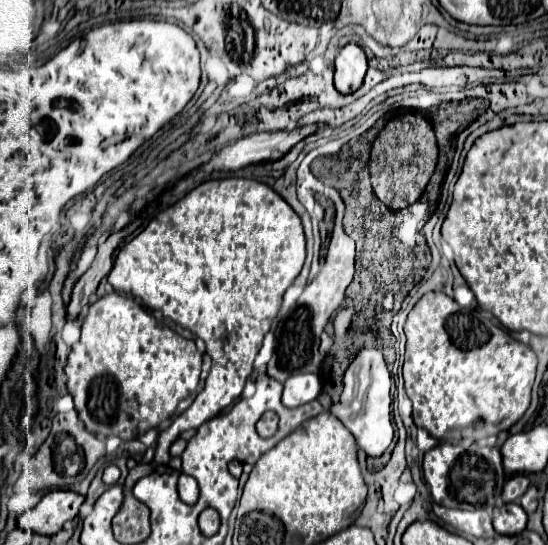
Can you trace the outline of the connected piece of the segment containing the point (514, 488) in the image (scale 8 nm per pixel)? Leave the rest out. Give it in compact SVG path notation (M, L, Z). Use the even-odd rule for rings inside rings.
M514 474L502 490L502 500L504 502L518 502L520 496L526 492L526 488L530 486L530 480L526 478L526 474Z

